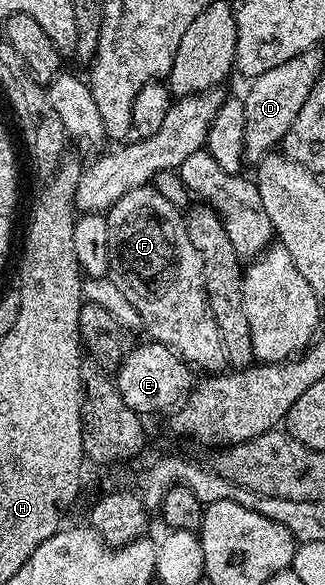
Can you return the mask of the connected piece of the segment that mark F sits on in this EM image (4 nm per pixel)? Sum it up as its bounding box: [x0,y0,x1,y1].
[105,184,227,372]

